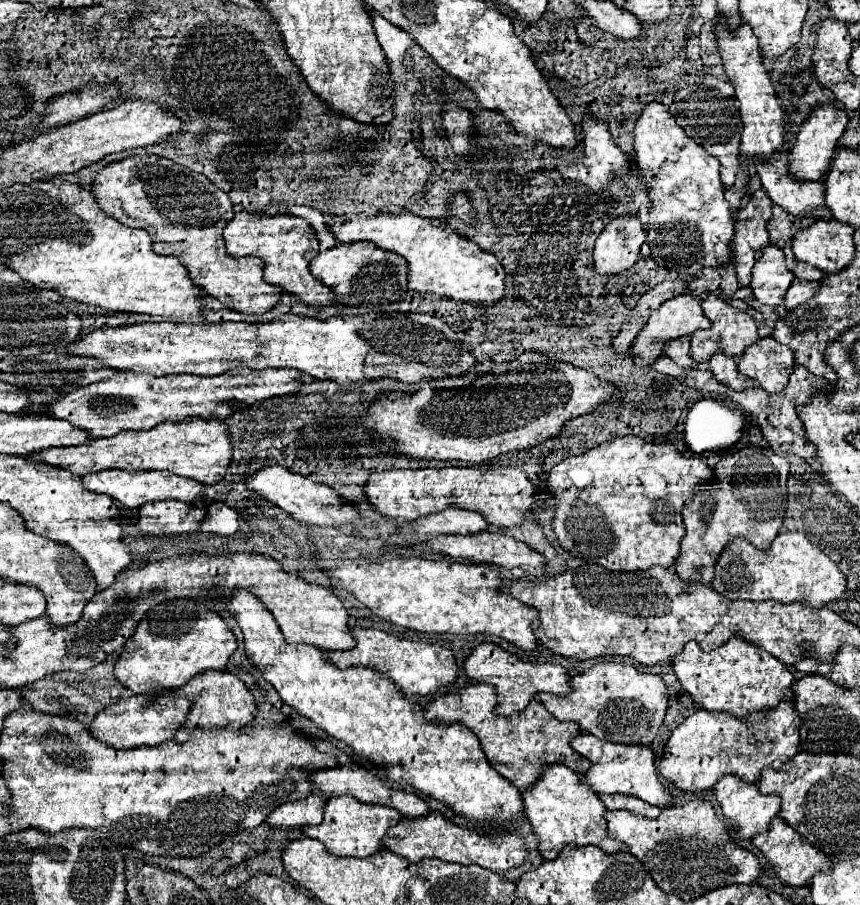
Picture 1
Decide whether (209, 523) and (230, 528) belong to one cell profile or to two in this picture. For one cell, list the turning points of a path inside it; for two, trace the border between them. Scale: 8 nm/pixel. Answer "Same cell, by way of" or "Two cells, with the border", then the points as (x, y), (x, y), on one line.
Same cell, by way of (219, 527)

